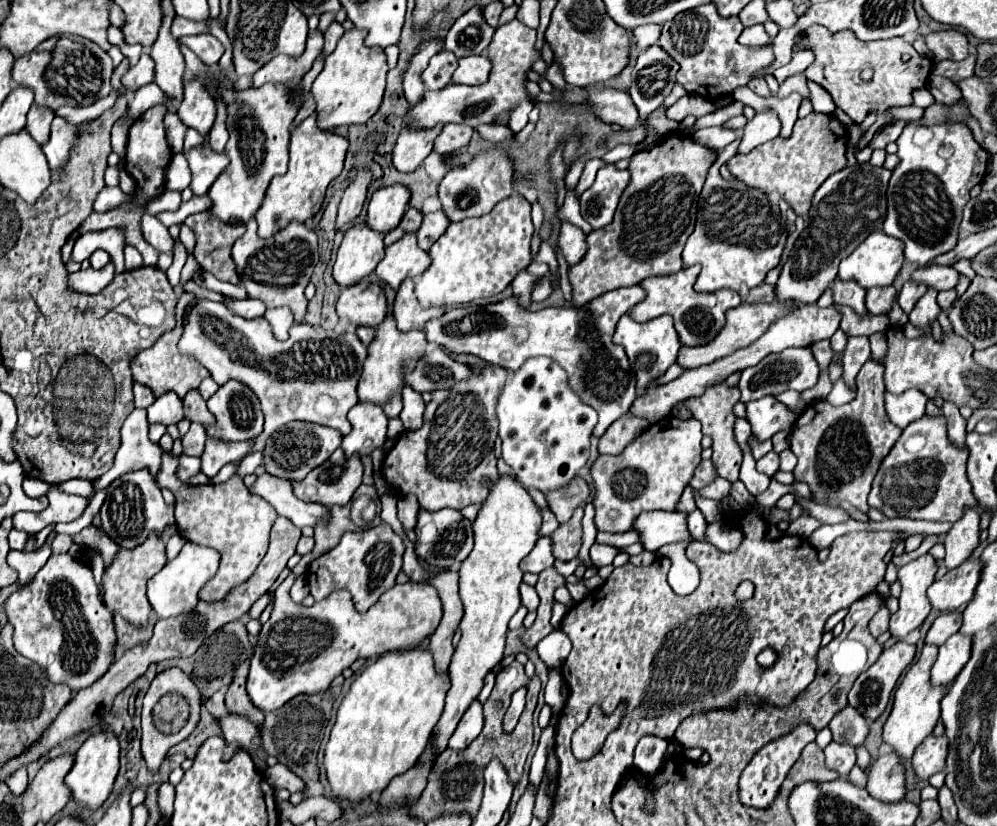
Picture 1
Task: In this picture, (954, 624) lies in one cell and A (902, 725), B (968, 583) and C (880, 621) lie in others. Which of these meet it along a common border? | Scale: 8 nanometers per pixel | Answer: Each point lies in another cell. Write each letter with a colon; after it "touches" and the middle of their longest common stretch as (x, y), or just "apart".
A: touches (932, 645)
B: touches (948, 611)
C: apart

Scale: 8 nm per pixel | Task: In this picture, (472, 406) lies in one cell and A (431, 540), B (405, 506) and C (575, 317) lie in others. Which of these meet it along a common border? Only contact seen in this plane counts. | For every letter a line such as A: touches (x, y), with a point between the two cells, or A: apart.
A: touches (439, 509)
B: touches (414, 495)
C: touches (496, 364)

